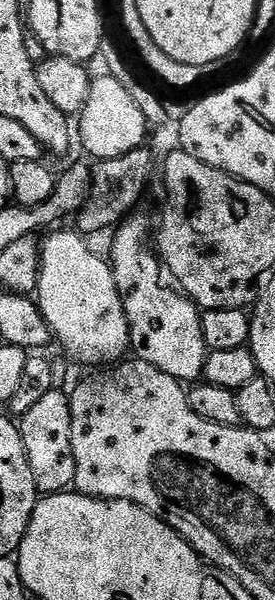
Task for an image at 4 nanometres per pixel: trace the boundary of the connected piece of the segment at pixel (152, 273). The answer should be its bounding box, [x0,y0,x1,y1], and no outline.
[109,213,209,385]

